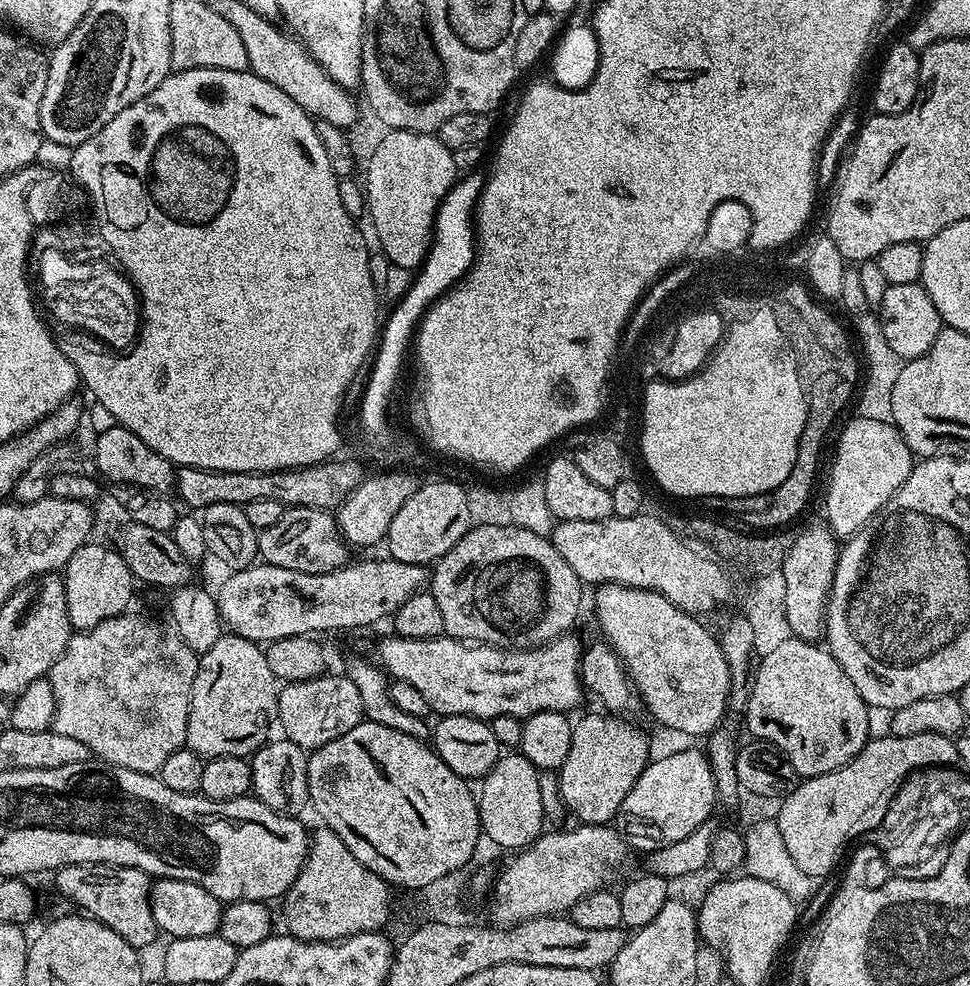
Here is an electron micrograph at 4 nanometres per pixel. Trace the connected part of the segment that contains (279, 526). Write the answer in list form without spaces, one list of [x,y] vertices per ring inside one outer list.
[[[285,507],[282,518],[274,522],[274,526],[259,529],[259,559],[270,566],[282,566],[282,570],[298,570],[302,574],[326,574],[335,568],[342,568],[349,563],[349,545],[340,535],[340,527],[336,525],[335,515],[322,508]]]

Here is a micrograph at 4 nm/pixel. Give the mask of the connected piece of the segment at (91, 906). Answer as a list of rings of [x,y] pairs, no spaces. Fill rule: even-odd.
[[[68,864],[55,869],[56,888],[68,900],[77,904],[92,919],[110,930],[122,934],[126,942],[137,950],[158,936],[152,913],[153,877],[137,868],[123,868],[117,864]]]

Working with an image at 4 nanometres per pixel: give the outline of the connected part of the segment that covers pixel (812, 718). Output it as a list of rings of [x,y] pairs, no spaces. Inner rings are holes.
[[[787,639],[761,660],[759,657],[755,665],[746,701],[748,728],[755,739],[774,745],[794,766],[797,777],[833,772],[853,760],[868,743],[870,709],[827,647],[810,640]]]

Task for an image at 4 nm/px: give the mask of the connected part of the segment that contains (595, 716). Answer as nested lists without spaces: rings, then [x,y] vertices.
[[[592,712],[573,723],[570,754],[566,754],[566,762],[562,762],[562,766],[558,769],[563,807],[569,813],[572,811],[580,824],[608,824],[615,821],[622,806],[622,798],[630,794],[630,786],[638,782],[642,770],[650,762],[647,734],[642,729],[632,726],[621,715],[600,712]]]

